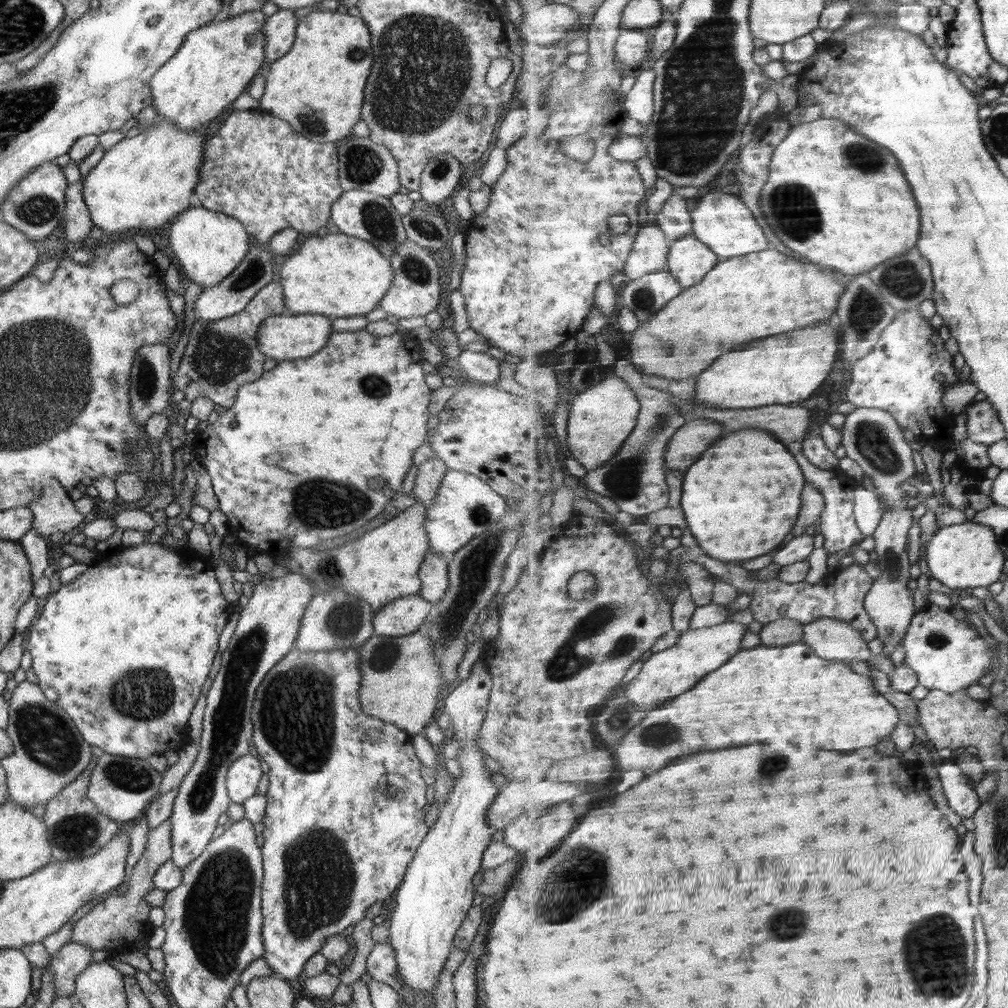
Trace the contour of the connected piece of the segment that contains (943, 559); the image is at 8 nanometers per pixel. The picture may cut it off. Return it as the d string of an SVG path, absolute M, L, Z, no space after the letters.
M975 520L941 527L930 541L927 550L927 561L933 578L953 590L978 586L988 588L988 586L1000 582L1005 574L1006 559L995 529Z

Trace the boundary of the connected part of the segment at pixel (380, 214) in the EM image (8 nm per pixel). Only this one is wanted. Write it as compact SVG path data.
M347 190L331 207L332 222L339 232L346 236L356 236L372 243L386 259L392 256L394 249L407 239L401 214L396 211L388 198L376 196L361 190Z

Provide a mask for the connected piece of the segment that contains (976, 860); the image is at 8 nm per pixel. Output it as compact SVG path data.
M968 831L963 837L964 860L968 860L968 876L970 876L970 898L977 908L982 904L985 886L983 858L977 853L975 842L977 833Z

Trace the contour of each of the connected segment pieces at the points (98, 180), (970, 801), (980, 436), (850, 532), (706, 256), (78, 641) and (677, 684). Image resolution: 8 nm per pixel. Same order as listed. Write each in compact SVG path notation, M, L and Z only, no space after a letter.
M160 116L156 117L152 126L141 128L138 136L125 137L105 151L102 159L84 178L82 189L91 221L103 230L104 237L120 238L126 234L142 233L141 230L148 228L158 228L190 208L190 196L194 194L200 165L203 163L203 146L216 127L217 124L206 125L198 131L186 133L172 121L166 121Z
M942 760L939 772L951 808L963 818L973 818L984 805L976 785L958 761Z
M990 401L974 402L967 407L966 413L970 440L993 445L1007 438L1007 428Z
M804 452L798 454L796 458L800 460L800 468L802 468L802 472L804 472L807 483L816 486L816 488L818 488L820 492L823 492L825 496L826 506L822 512L822 517L818 526L818 532L821 532L825 537L824 548L826 548L830 554L834 554L841 550L856 547L856 545L861 544L866 537L859 527L855 513L855 490L858 488L860 482L857 482L855 478L846 475L846 473L839 468L832 470L818 468L810 458L804 456L804 454Z
M696 236L678 239L671 247L668 270L679 278L684 288L700 284L712 272L721 258Z
M144 543L126 547L126 550L122 550L120 554L114 556L114 562L102 560L96 566L90 566L86 572L74 578L72 582L63 584L58 592L44 597L44 600L44 606L41 606L42 613L37 616L38 620L35 620L32 627L26 632L28 636L27 649L33 658L32 670L36 672L37 686L42 694L70 715L83 739L90 746L98 746L105 753L139 759L147 759L153 754L164 753L172 748L186 748L189 738L188 719L201 695L202 686L210 674L210 668L212 668L212 662L214 662L214 656L218 650L220 633L229 616L234 612L233 605L224 599L211 562L195 562L184 559L178 552L171 551L159 544Z
M732 620L726 624L696 630L691 628L682 635L676 646L654 653L644 662L640 674L626 686L628 698L631 698L640 710L647 710L649 713L658 710L666 702L690 692L704 676L722 668L730 659L735 658L743 650L742 643L749 632L747 624Z

